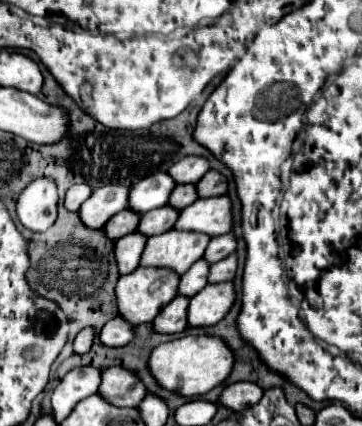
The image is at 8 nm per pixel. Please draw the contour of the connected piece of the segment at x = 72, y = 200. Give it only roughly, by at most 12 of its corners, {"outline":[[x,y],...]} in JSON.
{"outline":[[71,185],[65,193],[67,211],[77,211],[91,195],[89,185]]}

